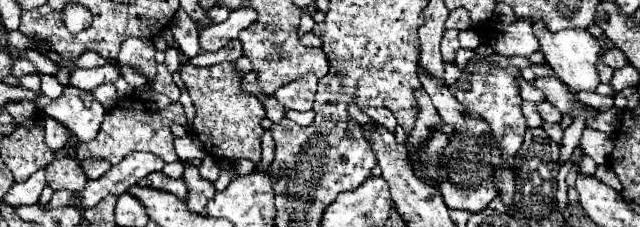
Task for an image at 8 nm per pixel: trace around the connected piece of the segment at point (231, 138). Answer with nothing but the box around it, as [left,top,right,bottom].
[179,61,265,165]

